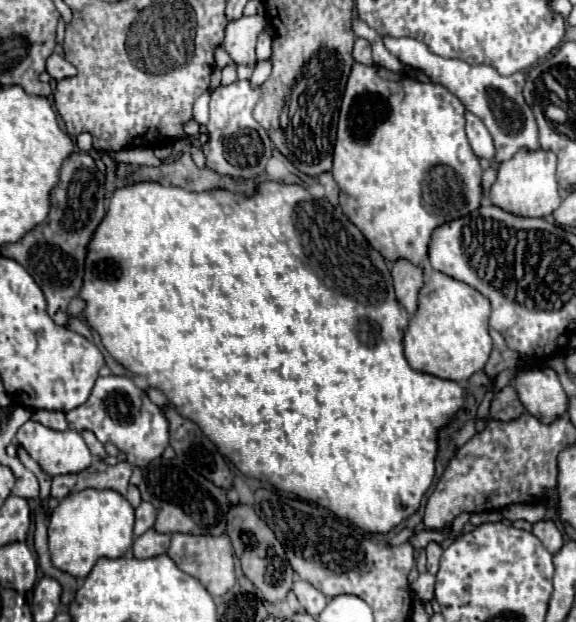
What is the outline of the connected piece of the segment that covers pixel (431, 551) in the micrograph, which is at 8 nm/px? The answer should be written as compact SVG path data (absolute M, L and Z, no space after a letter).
M430 542L426 546L426 554L428 554L428 572L430 574L436 574L438 572L438 566L440 566L440 558L442 558L442 546L440 544L434 544Z

